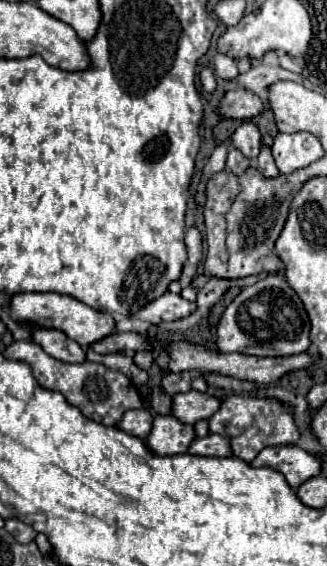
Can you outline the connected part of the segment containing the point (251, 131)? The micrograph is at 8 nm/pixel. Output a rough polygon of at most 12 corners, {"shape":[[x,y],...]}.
{"shape":[[242,123],[230,137],[232,147],[256,161],[262,145],[254,123]]}

